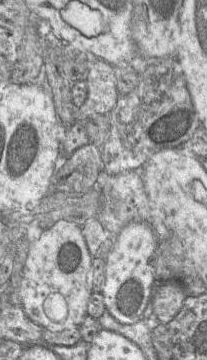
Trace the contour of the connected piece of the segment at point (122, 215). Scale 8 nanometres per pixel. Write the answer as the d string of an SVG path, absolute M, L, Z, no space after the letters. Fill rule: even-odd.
M101 171L96 181L99 188L100 206L96 218L102 226L115 237L123 227L135 221L149 224L159 241L168 238L172 232L163 224L161 218L151 208L140 171L125 171L116 175Z

